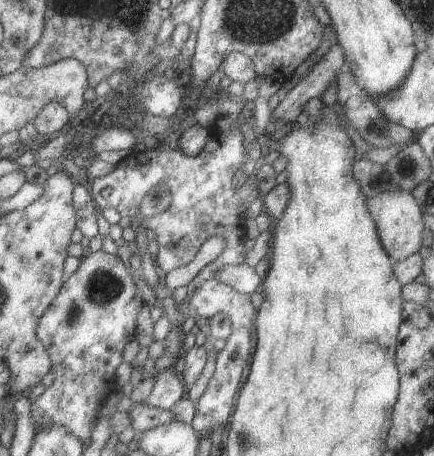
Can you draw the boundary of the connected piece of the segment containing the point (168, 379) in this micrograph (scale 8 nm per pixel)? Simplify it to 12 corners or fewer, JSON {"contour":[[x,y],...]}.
{"contour":[[160,372],[142,401],[172,410],[187,395],[182,374]]}

